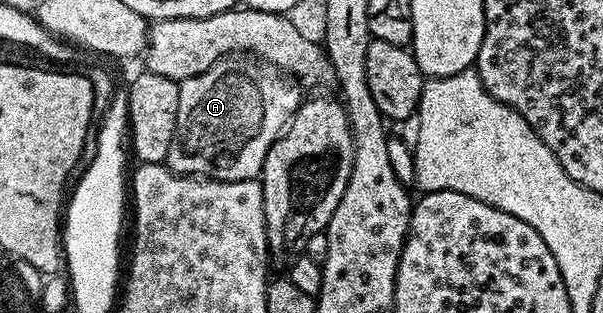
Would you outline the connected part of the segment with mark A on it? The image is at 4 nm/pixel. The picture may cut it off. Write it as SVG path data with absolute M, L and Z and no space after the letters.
M249 53L225 54L208 72L181 82L176 132L164 163L171 174L215 178L218 182L261 175L272 144L300 105L300 97L281 73L261 68L266 69Z

